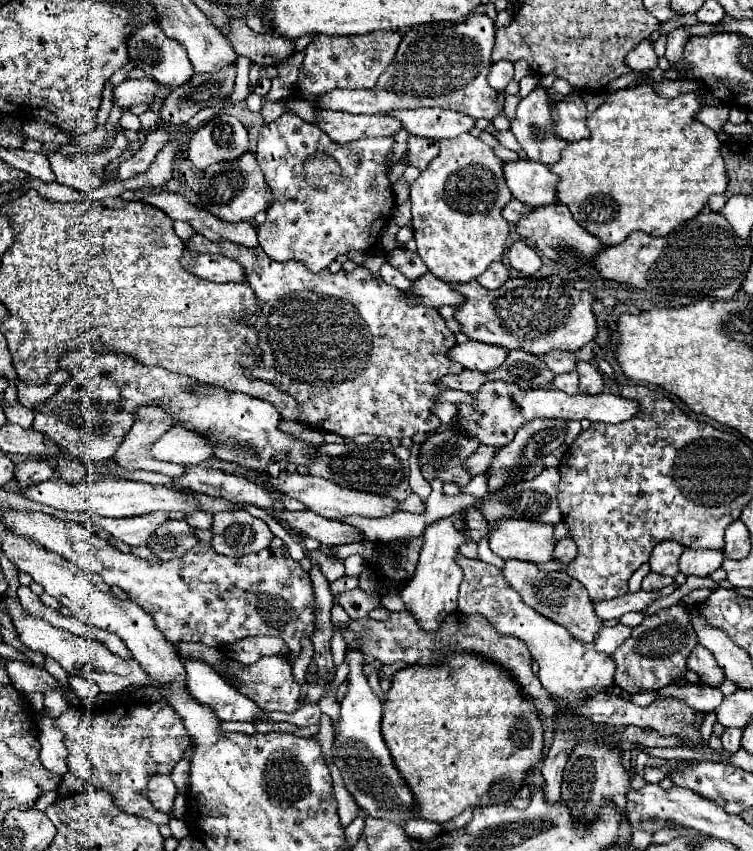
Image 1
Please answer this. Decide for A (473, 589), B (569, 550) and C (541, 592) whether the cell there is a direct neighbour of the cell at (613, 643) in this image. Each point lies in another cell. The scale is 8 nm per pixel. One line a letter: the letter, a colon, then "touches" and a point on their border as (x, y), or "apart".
A: touches (601, 651)
B: apart
C: touches (598, 634)

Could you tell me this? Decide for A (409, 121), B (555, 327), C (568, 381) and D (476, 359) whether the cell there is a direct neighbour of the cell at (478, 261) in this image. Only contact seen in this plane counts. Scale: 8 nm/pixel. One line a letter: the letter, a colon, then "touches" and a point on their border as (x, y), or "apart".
A: touches (454, 137)
B: touches (463, 283)
C: apart
D: apart

